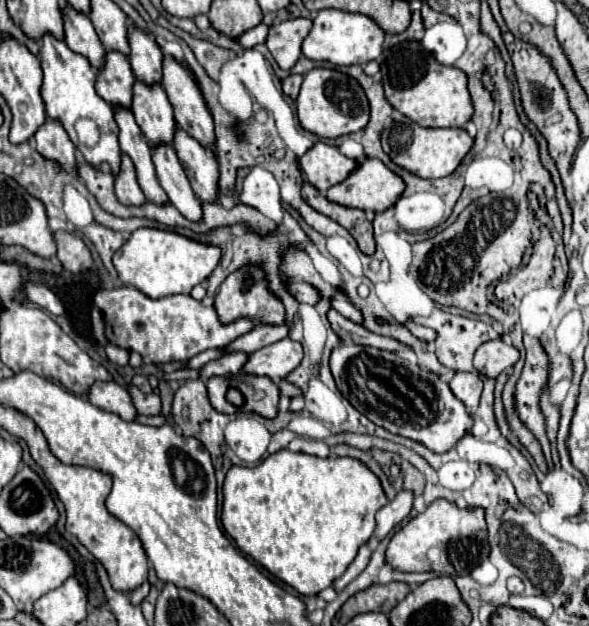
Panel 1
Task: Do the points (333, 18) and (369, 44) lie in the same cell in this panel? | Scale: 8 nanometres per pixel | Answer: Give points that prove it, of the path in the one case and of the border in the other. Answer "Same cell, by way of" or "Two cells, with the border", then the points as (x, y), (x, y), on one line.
Same cell, by way of (344, 40)

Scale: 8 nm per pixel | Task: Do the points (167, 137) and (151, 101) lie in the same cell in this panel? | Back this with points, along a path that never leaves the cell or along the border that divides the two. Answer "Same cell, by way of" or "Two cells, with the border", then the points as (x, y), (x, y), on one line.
Same cell, by way of (166, 118)

